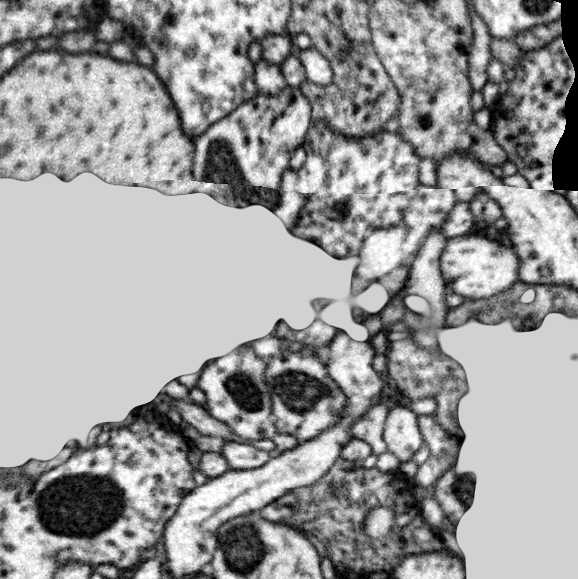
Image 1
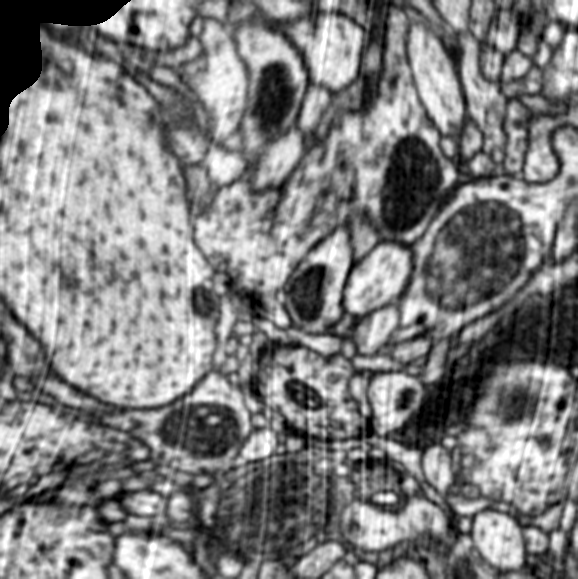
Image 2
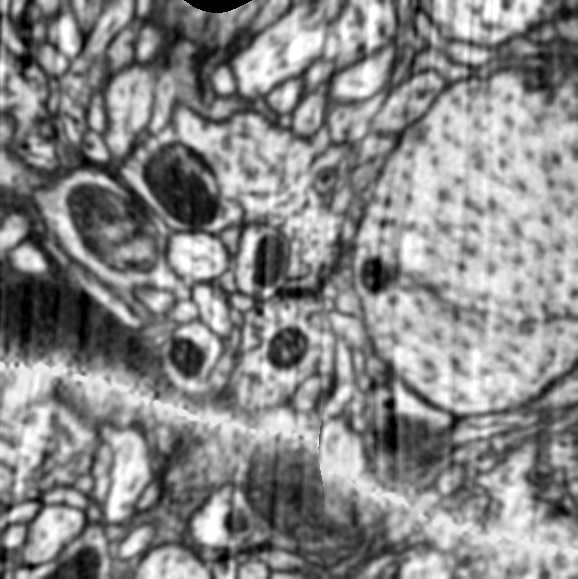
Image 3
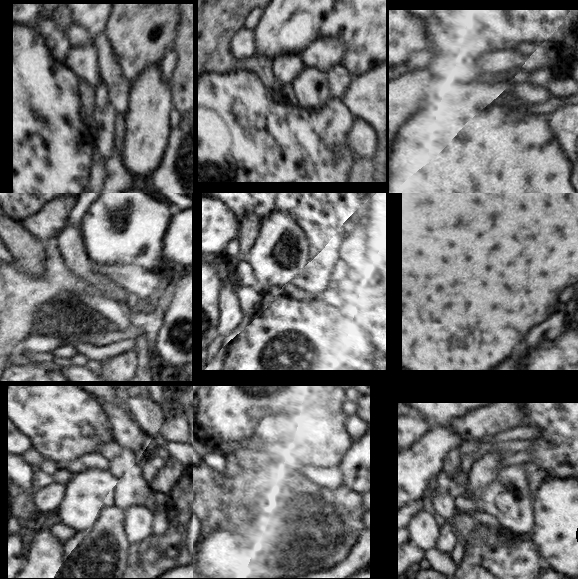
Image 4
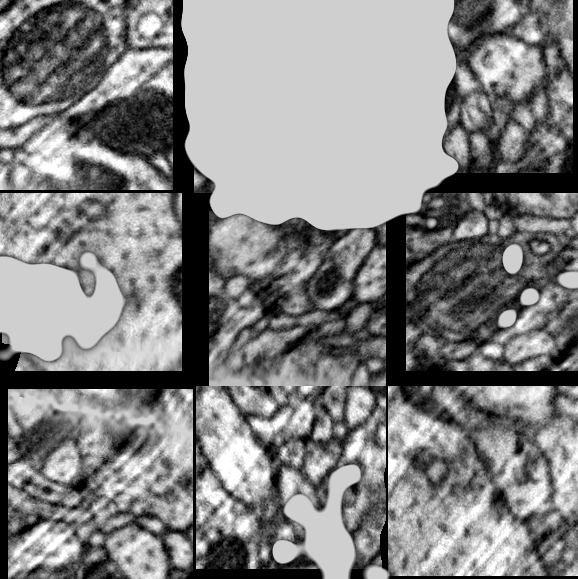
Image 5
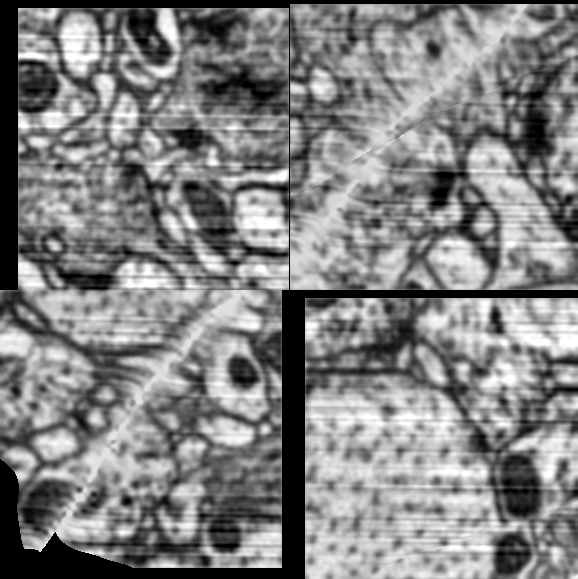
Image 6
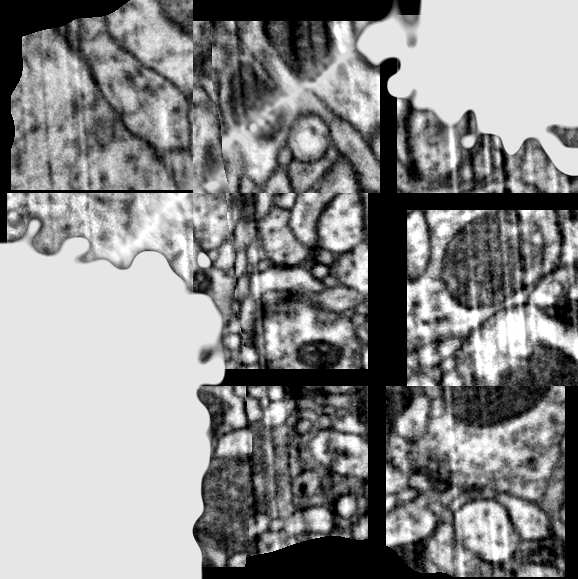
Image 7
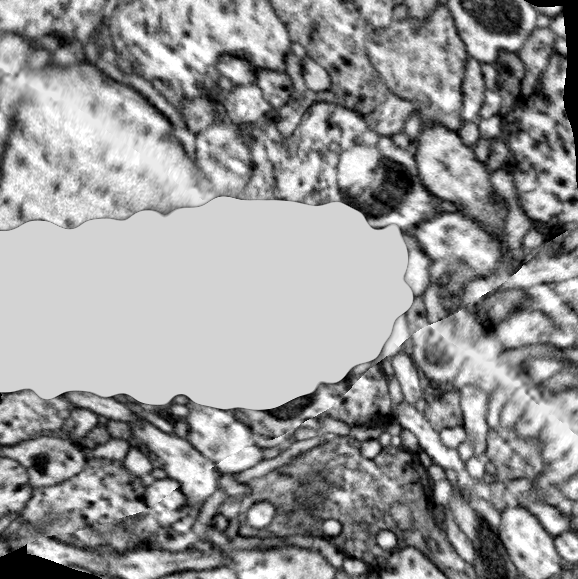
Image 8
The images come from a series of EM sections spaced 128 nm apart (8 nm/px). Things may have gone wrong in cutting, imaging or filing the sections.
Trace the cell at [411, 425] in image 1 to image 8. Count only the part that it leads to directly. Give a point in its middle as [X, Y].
[403, 367]

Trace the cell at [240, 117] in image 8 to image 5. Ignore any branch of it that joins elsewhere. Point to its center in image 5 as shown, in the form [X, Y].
[457, 149]

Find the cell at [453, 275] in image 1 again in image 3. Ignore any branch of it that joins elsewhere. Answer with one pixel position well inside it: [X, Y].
[194, 256]

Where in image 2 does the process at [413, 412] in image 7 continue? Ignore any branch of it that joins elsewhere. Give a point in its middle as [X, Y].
[438, 471]

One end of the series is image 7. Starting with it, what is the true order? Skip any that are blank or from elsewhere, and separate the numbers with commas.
7, 5, 2, 3, 4, 8, 6, 1

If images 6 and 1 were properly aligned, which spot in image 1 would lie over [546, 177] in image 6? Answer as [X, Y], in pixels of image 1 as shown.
[520, 174]

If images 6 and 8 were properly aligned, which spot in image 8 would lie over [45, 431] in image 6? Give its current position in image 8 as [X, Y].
[37, 444]

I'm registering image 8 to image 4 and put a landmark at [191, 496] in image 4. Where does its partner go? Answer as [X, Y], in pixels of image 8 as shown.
[413, 483]

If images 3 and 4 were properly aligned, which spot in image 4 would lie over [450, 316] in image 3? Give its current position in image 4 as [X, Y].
[432, 307]

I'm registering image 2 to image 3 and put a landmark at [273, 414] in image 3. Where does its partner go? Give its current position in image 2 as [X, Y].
[320, 441]

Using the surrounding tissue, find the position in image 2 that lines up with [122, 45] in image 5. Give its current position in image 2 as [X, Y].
[540, 243]

